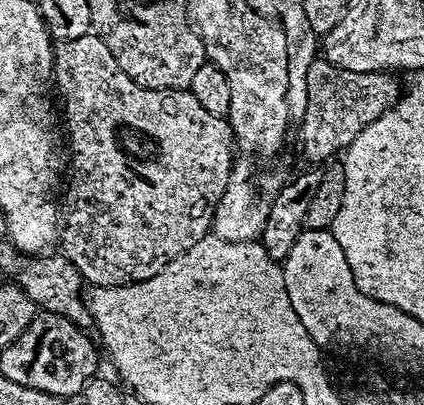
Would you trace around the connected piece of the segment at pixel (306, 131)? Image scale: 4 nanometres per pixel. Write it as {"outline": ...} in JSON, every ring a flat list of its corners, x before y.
{"outline":[[323,57,314,58,311,69,307,69,307,109,299,120,301,147,313,162,310,164,321,165,340,156,371,121,395,106,403,94,395,76,388,71,352,71]]}

